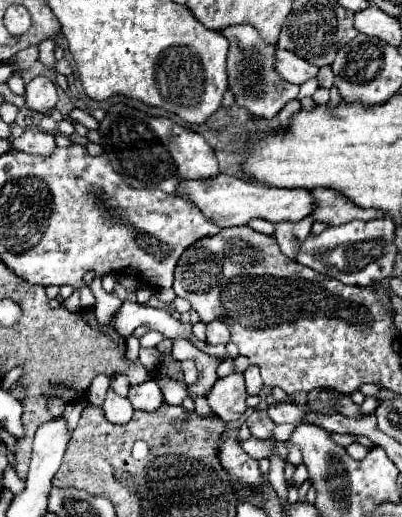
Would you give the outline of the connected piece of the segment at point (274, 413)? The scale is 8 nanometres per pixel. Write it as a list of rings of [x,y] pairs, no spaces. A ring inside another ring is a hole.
[[[281,402],[277,406],[269,406],[269,418],[275,424],[283,424],[283,422],[293,422],[297,418],[297,412],[305,412],[307,406],[295,406],[291,402]]]

